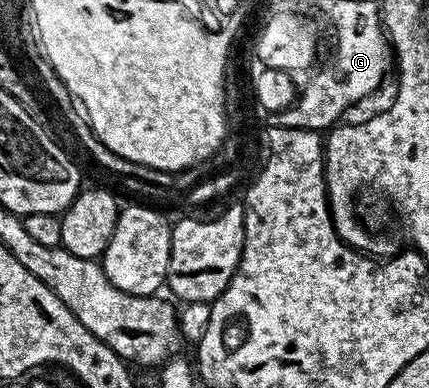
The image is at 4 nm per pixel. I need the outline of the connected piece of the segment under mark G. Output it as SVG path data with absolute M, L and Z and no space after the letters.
M334 28L335 39L337 39L337 50L335 58L329 66L323 67L317 71L307 82L302 86L294 104L286 110L282 110L276 115L275 122L278 127L282 128L299 128L309 129L311 131L326 131L334 127L343 117L345 110L357 102L365 100L366 111L372 115L379 115L392 105L395 101L395 96L398 92L398 87L391 84L385 86L381 92L373 93L381 84L385 72L393 66L393 50L390 46L390 41L386 38L384 28Z

